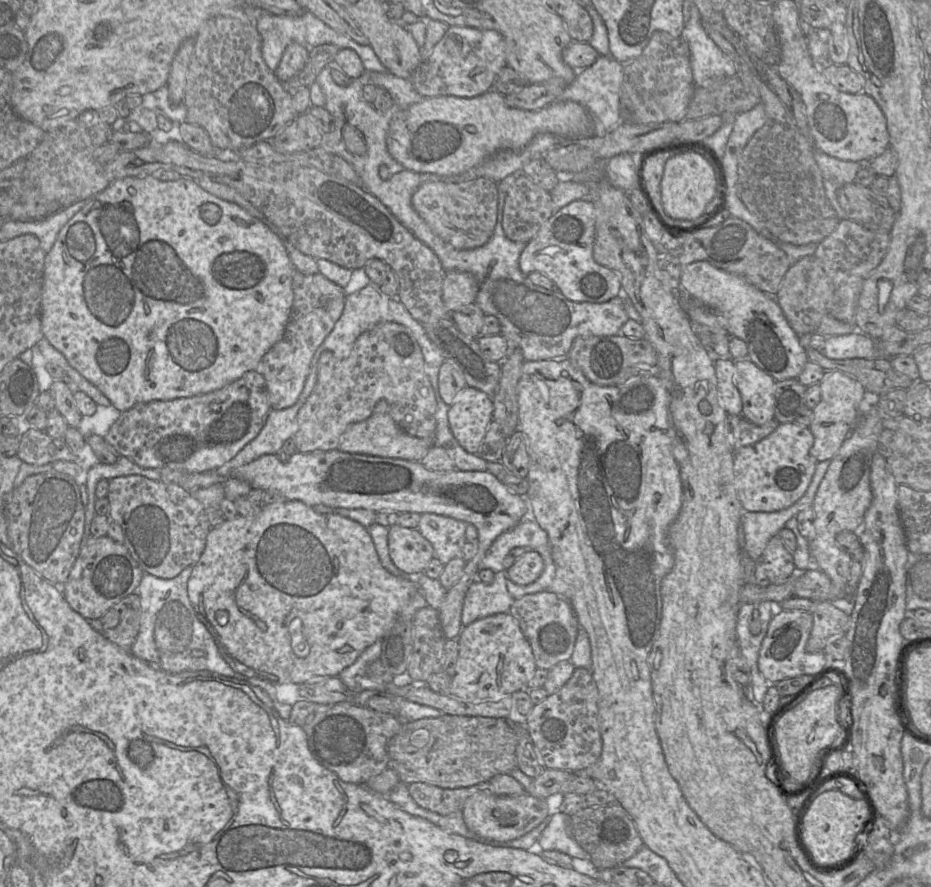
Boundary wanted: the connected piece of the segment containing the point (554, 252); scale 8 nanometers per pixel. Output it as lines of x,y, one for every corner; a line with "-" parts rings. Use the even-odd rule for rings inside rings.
590,199
570,202
554,211
537,234
526,244
519,258
521,272
528,275
537,271
551,279
568,300
602,303
622,295
619,275
598,264
593,258
595,240
595,208

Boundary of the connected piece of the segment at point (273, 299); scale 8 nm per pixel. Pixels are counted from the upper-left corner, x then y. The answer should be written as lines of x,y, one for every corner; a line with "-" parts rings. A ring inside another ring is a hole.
152,175
125,177
111,182
104,191
95,197
85,200
89,200
88,203
61,228
52,249
45,255
41,298
41,329
43,336
55,349
65,356
74,369
96,386
110,400
111,405
121,412
130,409
138,403
154,400
174,400
206,394
240,379
248,371
259,370
260,361
264,354
283,336
293,304
292,281
294,272
297,269
294,267
284,242
279,235
239,205
223,200
204,190
193,178
181,177
178,180
160,181

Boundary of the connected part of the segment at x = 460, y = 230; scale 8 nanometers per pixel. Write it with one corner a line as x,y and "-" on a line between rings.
485,177
465,182
427,181
412,195
411,203
431,230
455,249
483,246
493,235
497,221
497,183

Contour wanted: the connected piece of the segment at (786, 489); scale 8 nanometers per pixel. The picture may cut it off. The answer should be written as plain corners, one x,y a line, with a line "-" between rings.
787,422
779,423
766,438
738,450
734,456
735,489
744,511
780,511
797,502
808,489
818,463
810,453
813,444
814,436
809,427

